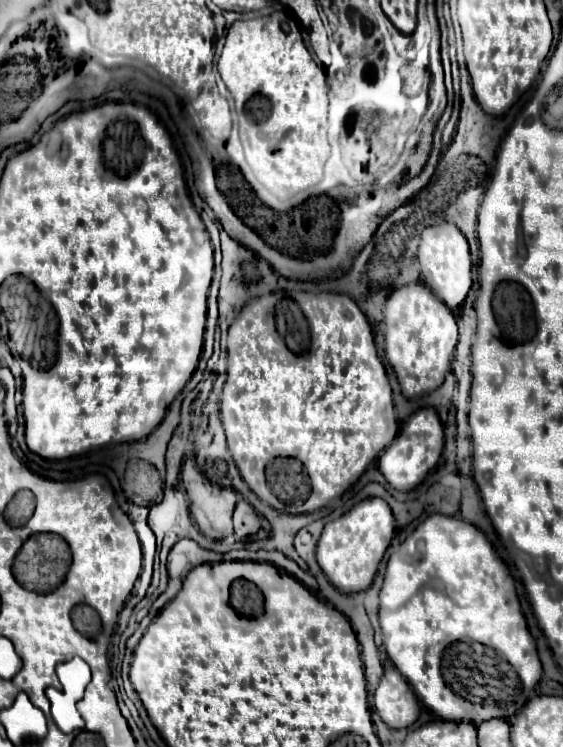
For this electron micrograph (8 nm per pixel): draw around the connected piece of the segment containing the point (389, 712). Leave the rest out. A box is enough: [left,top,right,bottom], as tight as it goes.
[374,668,418,728]

